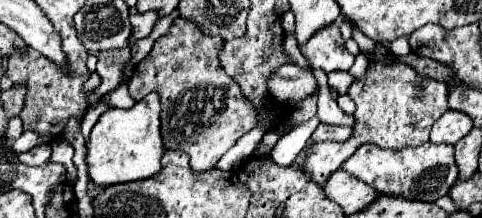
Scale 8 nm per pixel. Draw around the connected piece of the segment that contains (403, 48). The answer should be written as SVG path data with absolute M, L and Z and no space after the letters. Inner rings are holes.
M404 36L399 37L395 41L393 41L390 46L391 46L391 52L394 55L396 55L396 57L403 55L406 56L411 52L411 47L409 45L408 39L407 37Z

